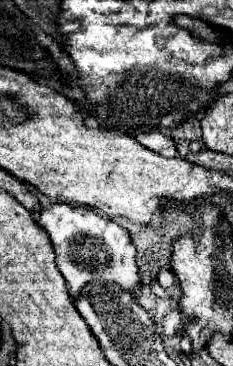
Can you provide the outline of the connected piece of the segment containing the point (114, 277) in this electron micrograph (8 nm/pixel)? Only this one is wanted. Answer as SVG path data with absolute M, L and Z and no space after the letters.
M55 204L47 210L41 210L39 226L47 230L55 246L55 262L69 284L71 296L77 296L79 290L91 280L115 282L133 296L141 290L141 276L137 272L135 248L131 244L131 238L111 218L99 216L93 210L73 208L69 204Z

